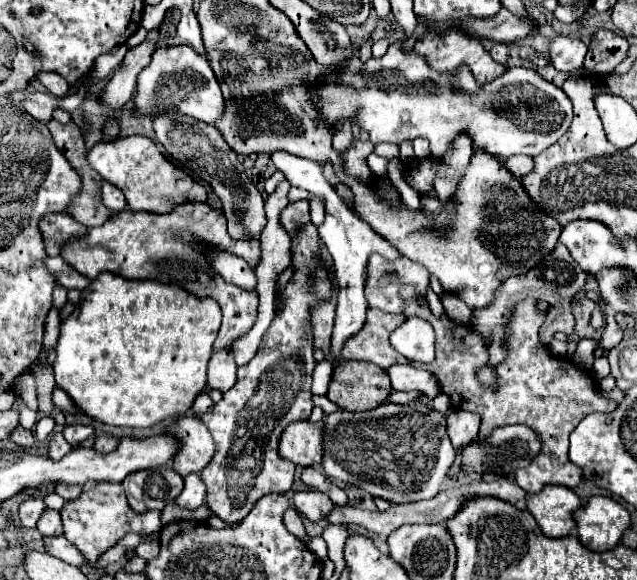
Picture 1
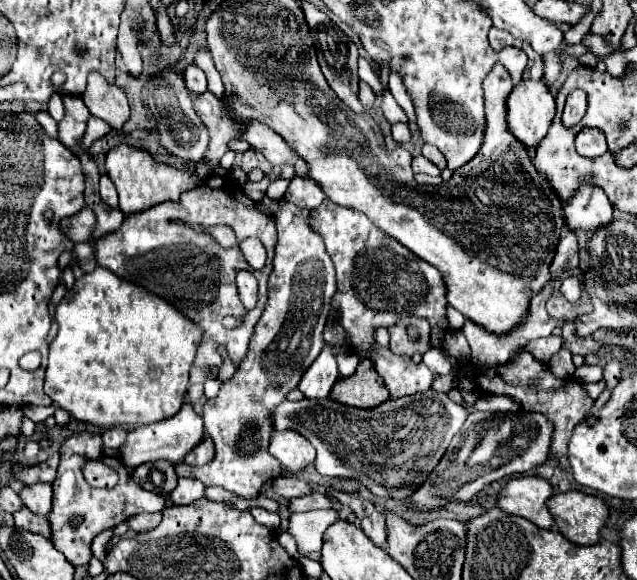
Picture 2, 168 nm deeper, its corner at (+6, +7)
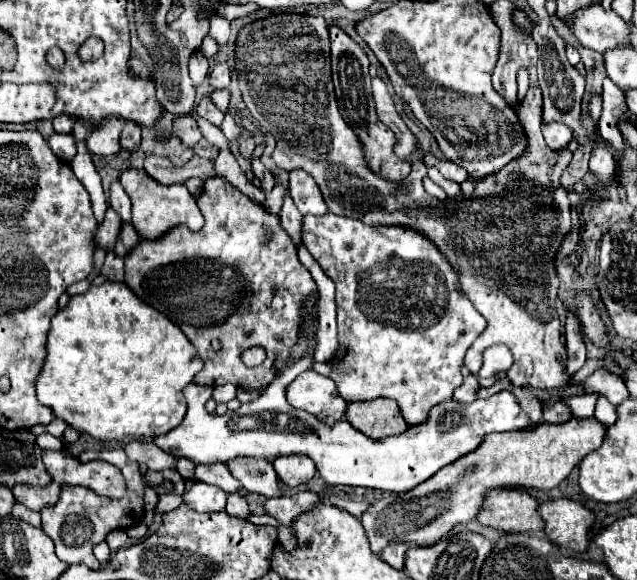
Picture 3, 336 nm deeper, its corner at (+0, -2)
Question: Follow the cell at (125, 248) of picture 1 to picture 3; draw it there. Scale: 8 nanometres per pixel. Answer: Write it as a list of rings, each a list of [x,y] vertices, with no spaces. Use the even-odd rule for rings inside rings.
[[[213,177],[213,179],[205,181],[203,193],[201,193],[201,197],[197,199],[197,205],[199,205],[199,209],[201,209],[201,213],[203,213],[203,217],[205,217],[205,225],[203,225],[199,231],[191,231],[191,229],[187,229],[187,225],[175,225],[175,229],[171,229],[171,233],[165,233],[163,237],[159,237],[159,241],[143,241],[143,239],[141,239],[141,241],[127,253],[127,257],[125,257],[125,283],[127,283],[127,287],[129,287],[135,295],[139,295],[145,303],[149,303],[151,307],[155,307],[155,309],[161,311],[163,315],[167,315],[167,317],[169,317],[177,327],[181,327],[183,333],[189,337],[189,341],[193,343],[193,347],[197,349],[199,357],[201,357],[203,363],[205,363],[205,367],[195,375],[193,383],[209,385],[209,387],[219,387],[219,385],[225,385],[225,383],[233,383],[233,385],[237,385],[237,387],[265,389],[265,387],[273,381],[273,369],[275,369],[275,375],[279,373],[277,361],[283,361],[283,363],[285,363],[287,357],[289,357],[289,349],[291,349],[291,345],[293,345],[295,339],[297,339],[297,329],[299,329],[299,321],[301,321],[299,305],[305,301],[305,297],[307,297],[311,291],[315,291],[315,281],[313,281],[313,277],[309,275],[309,271],[299,263],[295,245],[291,243],[289,235],[279,227],[279,217],[273,215],[273,213],[269,213],[263,205],[251,201],[247,195],[243,195],[239,189],[235,189],[229,181],[225,181],[225,179],[221,179],[221,177]],[[265,231],[271,233],[271,239],[269,239],[267,243],[265,243]],[[213,339],[219,339],[219,341],[221,341],[221,351],[219,351],[219,353],[215,353],[215,351],[211,349],[211,341],[213,341]],[[253,345],[263,347],[265,353],[267,353],[267,359],[265,359],[259,367],[249,369],[249,367],[245,367],[245,365],[241,363],[239,355],[241,355],[243,349],[253,347]]]

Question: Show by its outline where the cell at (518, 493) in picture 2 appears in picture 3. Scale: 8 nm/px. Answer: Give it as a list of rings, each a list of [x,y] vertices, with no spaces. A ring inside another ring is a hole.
[[[491,489],[477,515],[481,525],[499,531],[541,531],[543,517],[537,513],[539,501],[521,489]]]

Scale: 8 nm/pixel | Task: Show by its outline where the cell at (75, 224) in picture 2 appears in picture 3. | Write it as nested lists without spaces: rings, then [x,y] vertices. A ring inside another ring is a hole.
[[[109,207],[105,213],[103,223],[97,227],[95,235],[93,235],[93,243],[101,248],[106,248],[107,251],[112,251],[119,235],[119,227],[121,227],[121,217]]]

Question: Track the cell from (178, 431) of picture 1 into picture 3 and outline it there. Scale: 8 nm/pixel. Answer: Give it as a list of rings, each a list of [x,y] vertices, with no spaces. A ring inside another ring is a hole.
[[[211,463],[211,465],[197,465],[195,469],[197,481],[221,487],[225,493],[235,493],[241,489],[239,481],[227,469],[227,463]]]

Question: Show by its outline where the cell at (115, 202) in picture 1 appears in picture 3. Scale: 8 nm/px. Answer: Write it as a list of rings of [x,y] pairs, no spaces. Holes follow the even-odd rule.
[[[115,181],[109,189],[109,207],[115,209],[125,223],[131,221],[131,201],[129,201],[129,195],[123,191],[119,181]]]

